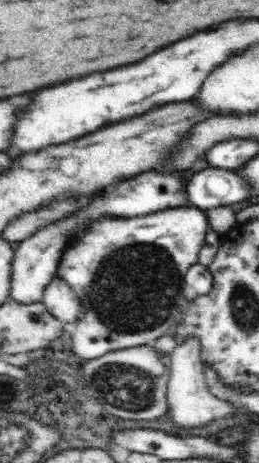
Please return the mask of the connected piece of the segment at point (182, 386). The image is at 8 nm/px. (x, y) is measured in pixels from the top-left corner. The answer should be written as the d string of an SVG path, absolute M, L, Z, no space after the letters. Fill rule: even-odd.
M188 339L182 345L178 345L172 351L167 359L168 369L170 370L170 379L168 379L168 417L174 419L178 427L204 427L206 423L222 417L232 417L234 413L242 413L237 407L234 407L227 401L218 399L207 390L205 375L203 372L203 361L200 358L201 346L198 339Z

